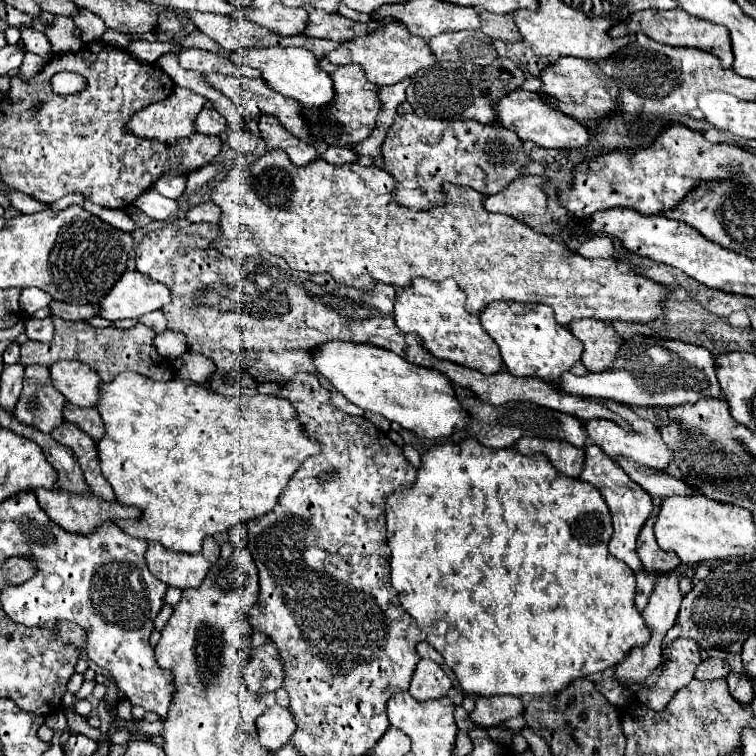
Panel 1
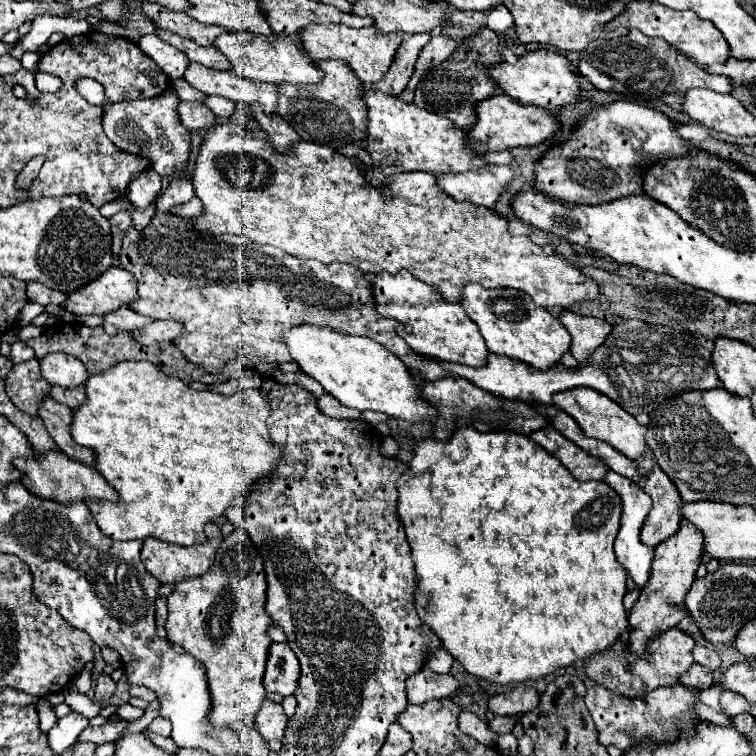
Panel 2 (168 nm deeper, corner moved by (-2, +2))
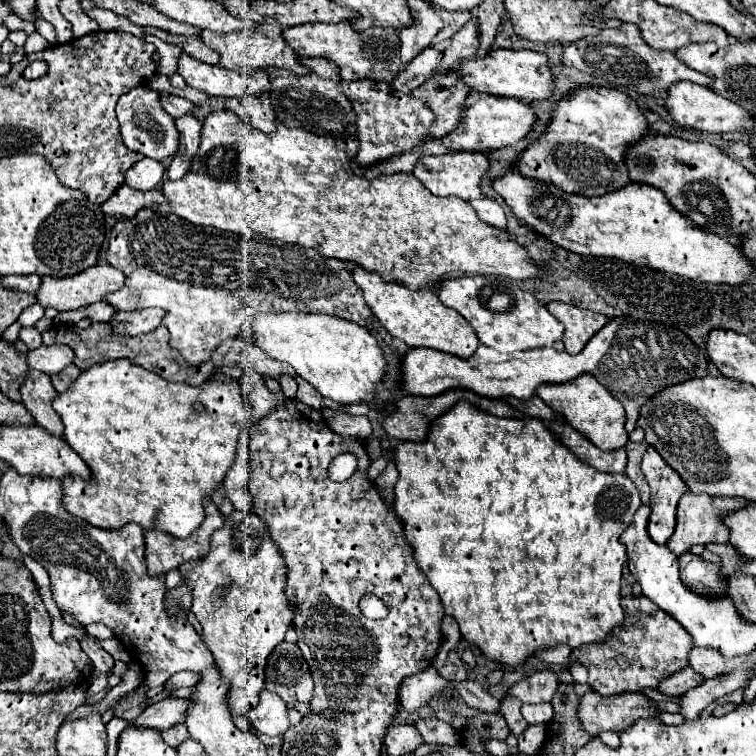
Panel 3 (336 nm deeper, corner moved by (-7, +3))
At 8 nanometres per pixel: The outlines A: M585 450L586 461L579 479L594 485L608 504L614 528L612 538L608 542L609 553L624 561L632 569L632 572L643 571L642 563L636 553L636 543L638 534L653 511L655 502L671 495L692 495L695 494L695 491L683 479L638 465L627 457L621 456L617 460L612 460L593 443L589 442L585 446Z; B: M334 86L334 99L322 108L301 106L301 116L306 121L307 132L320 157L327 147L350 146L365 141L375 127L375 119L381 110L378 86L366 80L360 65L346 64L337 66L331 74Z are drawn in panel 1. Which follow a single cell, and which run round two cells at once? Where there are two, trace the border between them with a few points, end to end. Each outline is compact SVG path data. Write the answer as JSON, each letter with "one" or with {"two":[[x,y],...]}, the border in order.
{"A":{"two":[[615,460],[634,481],[655,501]]},"B":"one"}

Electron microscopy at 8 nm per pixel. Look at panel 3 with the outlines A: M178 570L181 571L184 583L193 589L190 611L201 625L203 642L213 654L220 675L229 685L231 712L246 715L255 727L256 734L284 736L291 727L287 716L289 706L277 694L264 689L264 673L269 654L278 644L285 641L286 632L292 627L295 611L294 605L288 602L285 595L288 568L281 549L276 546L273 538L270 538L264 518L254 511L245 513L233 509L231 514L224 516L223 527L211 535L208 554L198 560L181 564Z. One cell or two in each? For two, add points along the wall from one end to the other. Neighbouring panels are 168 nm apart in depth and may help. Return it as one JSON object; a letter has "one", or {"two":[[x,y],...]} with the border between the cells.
{"A":{"two":[[263,689],[259,693],[258,702],[245,714]]}}

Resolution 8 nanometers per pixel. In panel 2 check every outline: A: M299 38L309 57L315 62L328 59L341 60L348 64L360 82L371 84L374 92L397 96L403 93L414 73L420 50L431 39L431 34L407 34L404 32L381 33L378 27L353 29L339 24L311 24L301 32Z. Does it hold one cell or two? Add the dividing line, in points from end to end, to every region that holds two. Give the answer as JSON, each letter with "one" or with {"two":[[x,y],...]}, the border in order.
{"A":{"two":[[405,35],[395,52],[391,65],[382,78],[370,83]]}}

